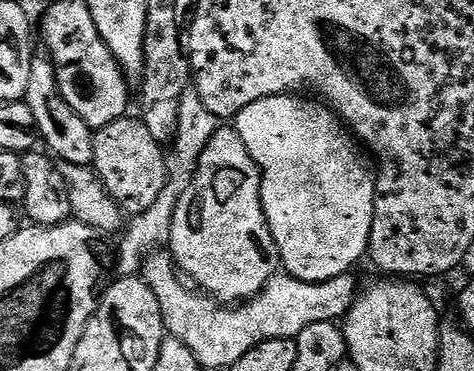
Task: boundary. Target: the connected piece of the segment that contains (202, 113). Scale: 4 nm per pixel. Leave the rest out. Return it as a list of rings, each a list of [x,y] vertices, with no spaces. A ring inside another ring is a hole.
[[[190,83],[183,89],[183,96],[180,100],[179,123],[177,124],[176,135],[170,144],[165,157],[167,163],[168,181],[164,184],[162,194],[155,199],[155,204],[147,211],[134,214],[126,224],[124,237],[121,241],[119,251],[115,253],[115,271],[117,277],[136,276],[143,267],[144,259],[159,243],[164,244],[168,240],[171,223],[174,219],[175,207],[178,206],[178,199],[187,191],[187,187],[198,167],[198,159],[202,157],[203,150],[210,142],[211,135],[220,128],[221,121],[207,107],[199,96],[198,88]]]

